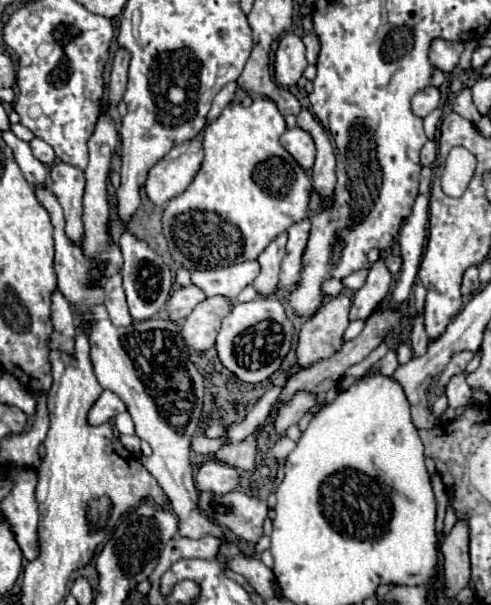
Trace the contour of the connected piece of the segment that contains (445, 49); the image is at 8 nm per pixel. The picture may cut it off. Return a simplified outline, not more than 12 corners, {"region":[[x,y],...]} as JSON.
{"region":[[437,38],[429,60],[435,68],[451,72],[459,62],[463,46]]}

